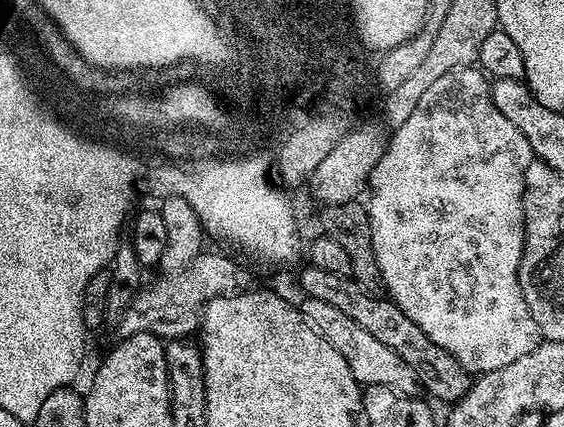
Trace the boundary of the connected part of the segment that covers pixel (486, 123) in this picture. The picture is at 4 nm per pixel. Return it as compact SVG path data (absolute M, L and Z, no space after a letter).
M477 66L457 67L454 71L444 73L433 83L416 101L416 109L408 116L408 121L400 125L390 136L390 142L386 144L384 157L376 161L372 169L374 175L374 188L376 193L368 200L368 214L370 216L370 236L372 237L372 249L376 253L376 265L380 265L380 277L384 279L384 285L390 287L390 291L397 300L401 309L433 343L443 347L460 366L471 373L481 373L492 369L504 369L504 365L512 365L524 353L532 353L540 342L540 332L536 321L532 321L532 313L524 301L524 293L520 289L518 270L520 269L520 257L522 245L526 240L526 220L522 213L522 198L524 197L524 177L530 163L535 162L534 150L528 145L528 137L496 109L490 92L491 80Z

